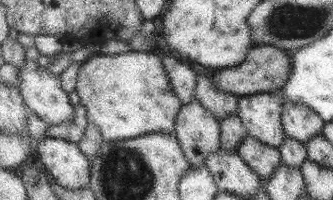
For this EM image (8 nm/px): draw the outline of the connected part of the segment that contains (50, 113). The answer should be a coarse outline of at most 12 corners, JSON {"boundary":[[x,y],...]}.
{"boundary":[[25,60],[21,94],[31,112],[57,128],[74,108],[61,78]]}

